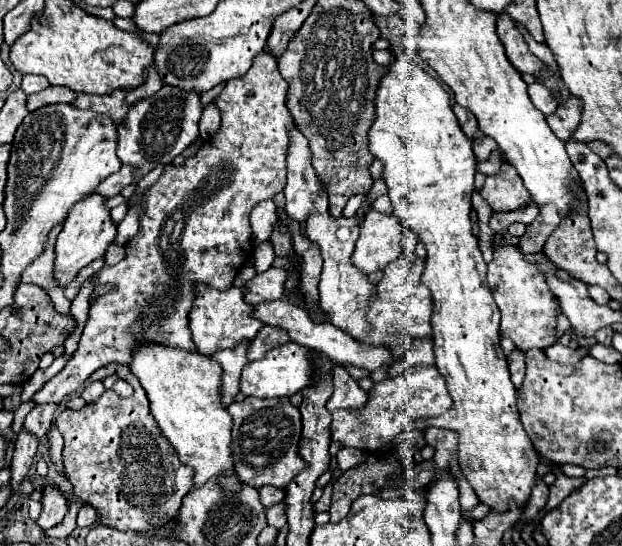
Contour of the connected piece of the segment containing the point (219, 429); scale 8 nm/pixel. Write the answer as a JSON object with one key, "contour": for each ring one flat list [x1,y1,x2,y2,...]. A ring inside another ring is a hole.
{"contour":[[141,344,129,370,139,378,147,392,151,416,159,424,161,432,167,436,171,446,177,450,179,460,195,468,195,486,203,486,207,480,217,478,225,492,235,492,241,488,239,478,233,470,231,460,231,416,221,404,221,364,199,352,177,350,163,344]]}

